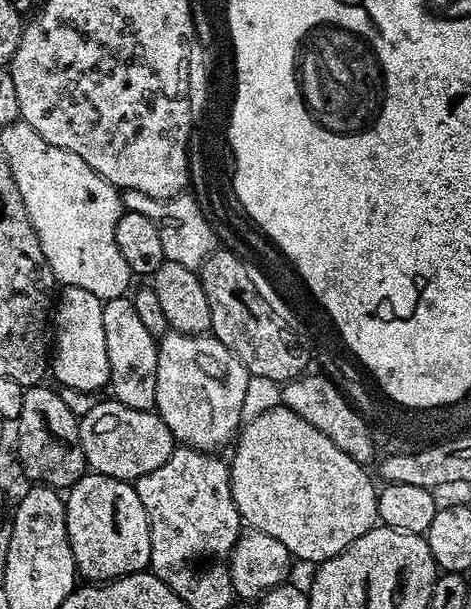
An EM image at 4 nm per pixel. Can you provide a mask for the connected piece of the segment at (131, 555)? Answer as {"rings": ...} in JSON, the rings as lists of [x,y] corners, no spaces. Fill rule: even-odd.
{"rings":[[[86,473],[66,495],[66,529],[79,578],[99,585],[150,567],[150,525],[129,480]]]}

